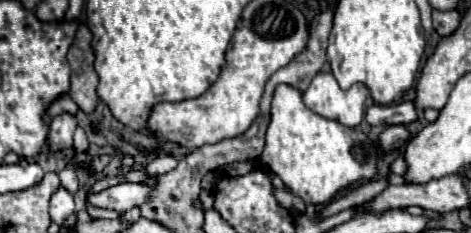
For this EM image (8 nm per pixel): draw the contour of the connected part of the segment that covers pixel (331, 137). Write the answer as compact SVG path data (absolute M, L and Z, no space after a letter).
M288 85L276 87L262 163L276 173L296 197L304 197L304 201L314 205L326 205L338 191L344 191L362 179L374 179L378 173L380 151L380 145L364 131L328 121L306 109L298 89Z

